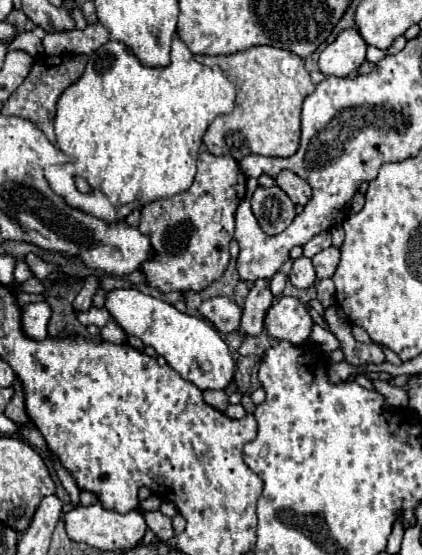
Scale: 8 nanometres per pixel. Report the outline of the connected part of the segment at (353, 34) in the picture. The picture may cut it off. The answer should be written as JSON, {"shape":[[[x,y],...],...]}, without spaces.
{"shape":[[[358,28],[344,30],[334,44],[328,44],[320,54],[320,72],[324,76],[350,76],[366,60],[366,42]]]}

